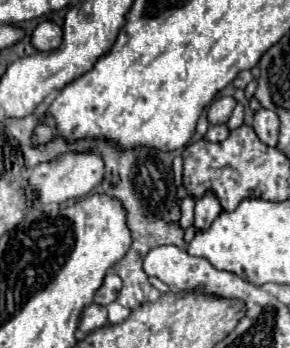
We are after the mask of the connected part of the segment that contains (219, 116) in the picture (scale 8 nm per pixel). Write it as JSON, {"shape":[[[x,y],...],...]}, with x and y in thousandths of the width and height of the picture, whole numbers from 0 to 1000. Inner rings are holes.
{"shape":[[[745,279],[717,313],[717,348],[731,359],[745,353],[779,353],[793,342],[793,325],[814,302],[814,284],[807,279]]]}

